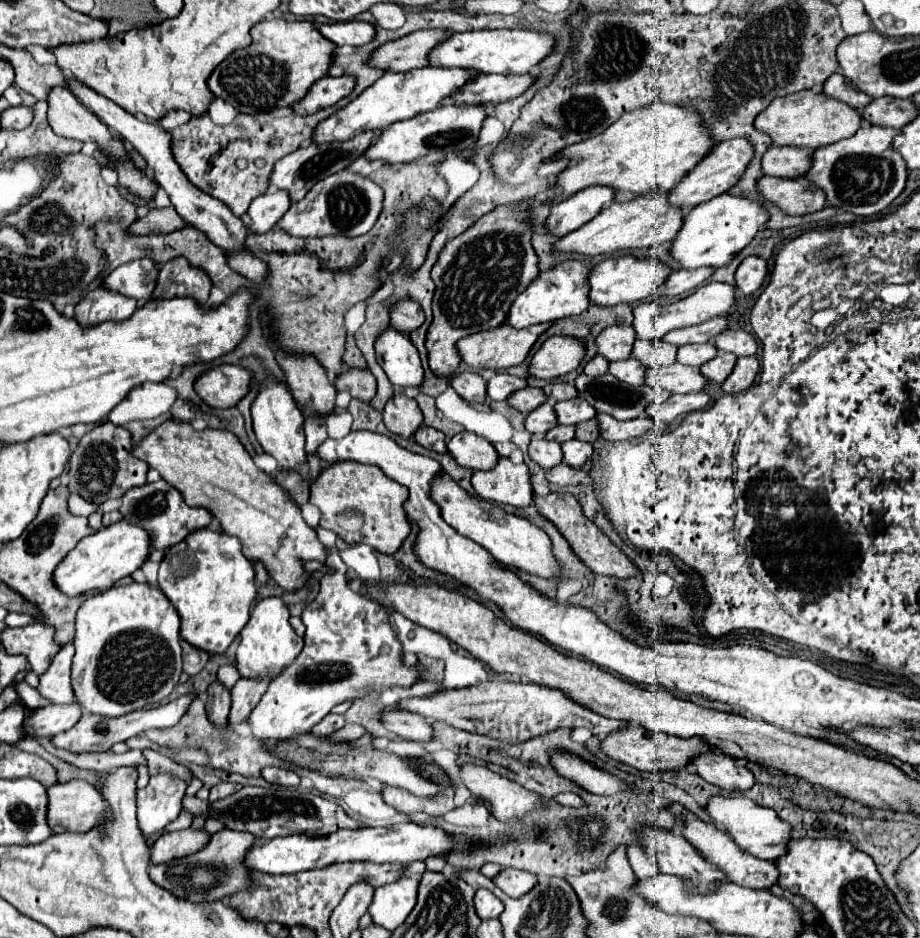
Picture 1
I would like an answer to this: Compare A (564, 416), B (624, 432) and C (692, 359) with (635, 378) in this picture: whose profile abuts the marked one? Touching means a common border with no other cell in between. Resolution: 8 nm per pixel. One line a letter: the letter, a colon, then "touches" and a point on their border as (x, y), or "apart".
A: apart
B: apart
C: apart

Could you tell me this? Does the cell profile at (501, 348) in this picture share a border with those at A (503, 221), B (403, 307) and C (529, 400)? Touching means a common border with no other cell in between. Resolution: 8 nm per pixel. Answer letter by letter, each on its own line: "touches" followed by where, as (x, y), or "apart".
A: touches (472, 333)
B: apart
C: apart

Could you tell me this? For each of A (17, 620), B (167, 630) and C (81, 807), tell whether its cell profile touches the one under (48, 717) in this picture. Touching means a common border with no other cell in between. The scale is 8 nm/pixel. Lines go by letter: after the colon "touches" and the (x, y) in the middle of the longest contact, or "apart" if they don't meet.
A: apart
B: touches (80, 706)
C: apart

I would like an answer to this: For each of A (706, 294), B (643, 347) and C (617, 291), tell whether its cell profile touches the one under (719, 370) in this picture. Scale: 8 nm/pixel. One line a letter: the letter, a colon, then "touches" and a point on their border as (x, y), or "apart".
A: apart
B: apart
C: apart

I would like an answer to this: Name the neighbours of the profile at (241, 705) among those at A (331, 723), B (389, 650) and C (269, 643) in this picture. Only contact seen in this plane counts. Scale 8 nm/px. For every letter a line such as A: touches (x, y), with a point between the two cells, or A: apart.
A: apart
B: touches (257, 701)
C: touches (256, 677)

